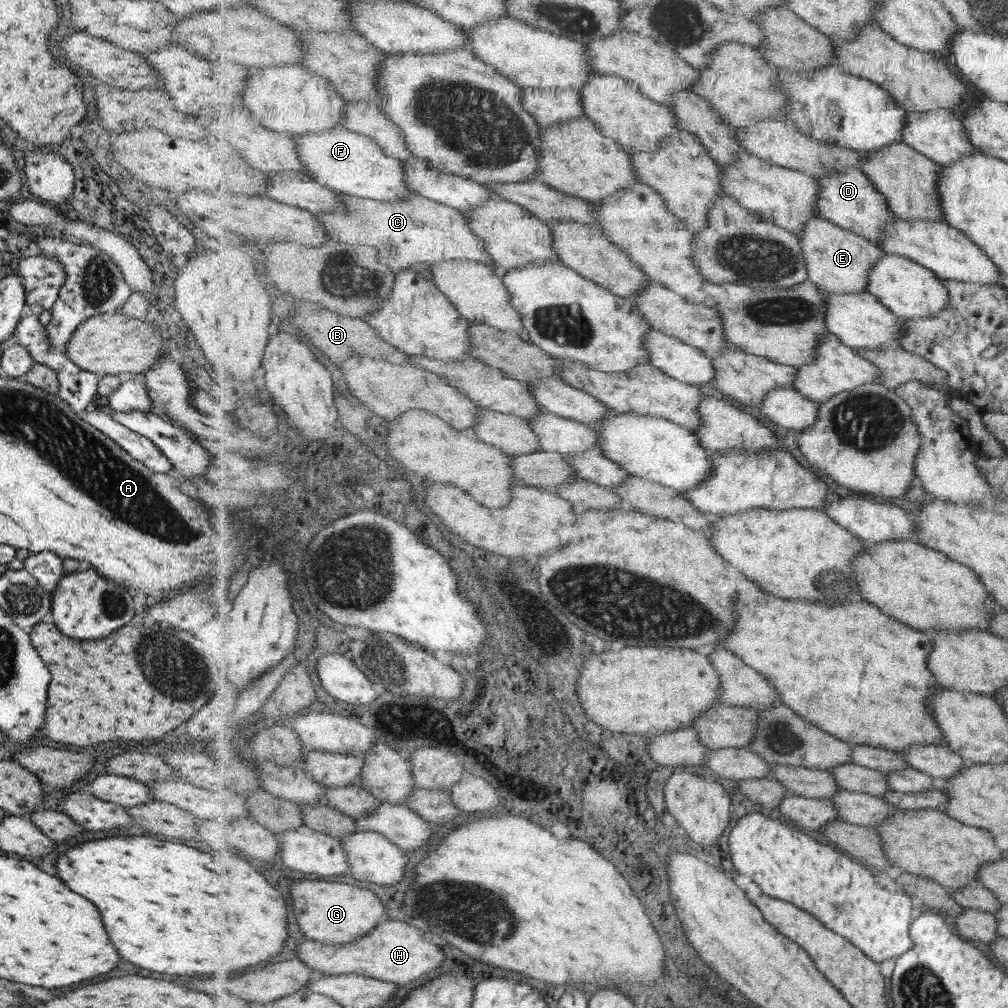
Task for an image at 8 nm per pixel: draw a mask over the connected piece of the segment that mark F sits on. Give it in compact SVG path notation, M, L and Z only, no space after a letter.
M345 126L299 135L297 152L306 166L310 180L335 189L342 194L376 201L405 200L414 194L408 185L404 162L385 154L370 136L356 133Z

